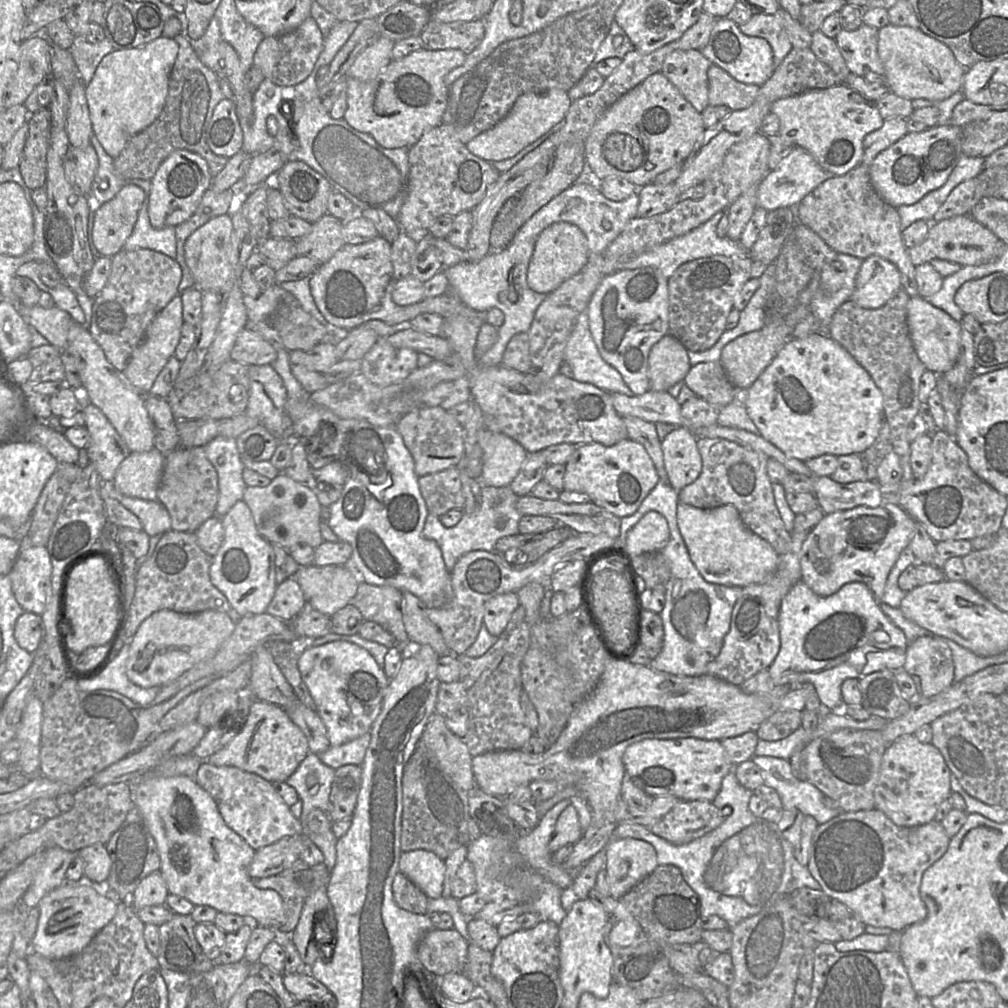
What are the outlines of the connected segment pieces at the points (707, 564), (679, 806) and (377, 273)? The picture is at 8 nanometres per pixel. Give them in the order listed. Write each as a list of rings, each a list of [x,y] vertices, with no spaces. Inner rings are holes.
[[[679,501],[677,524],[693,564],[708,582],[746,587],[765,582],[776,570],[779,555],[766,540],[745,526],[731,504],[696,508]]]
[[[680,800],[648,828],[672,844],[683,845],[716,829],[730,814],[730,807],[726,806],[721,810],[711,801]]]
[[[378,235],[368,242],[345,244],[340,248],[312,274],[310,291],[318,310],[333,331],[346,332],[370,320],[396,325],[423,313],[434,313],[443,319],[459,316],[458,308],[462,301],[447,293],[407,306],[395,304],[392,300],[394,283],[391,243]]]

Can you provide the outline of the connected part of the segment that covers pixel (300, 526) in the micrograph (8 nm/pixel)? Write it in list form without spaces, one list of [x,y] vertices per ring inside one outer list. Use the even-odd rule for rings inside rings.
[[[279,473],[268,486],[247,486],[243,501],[249,507],[259,534],[271,544],[288,550],[297,543],[318,547],[324,539],[320,532],[321,504],[306,484]]]

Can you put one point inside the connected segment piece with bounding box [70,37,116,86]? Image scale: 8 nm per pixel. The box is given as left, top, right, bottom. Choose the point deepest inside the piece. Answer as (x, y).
(87, 56)

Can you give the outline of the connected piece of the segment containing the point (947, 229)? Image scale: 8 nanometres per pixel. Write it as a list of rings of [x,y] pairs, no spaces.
[[[960,215],[939,222],[933,221],[925,241],[908,248],[908,254],[914,266],[935,258],[968,266],[994,261],[1005,252],[1006,247],[1007,245],[991,230],[975,221],[970,215]]]

